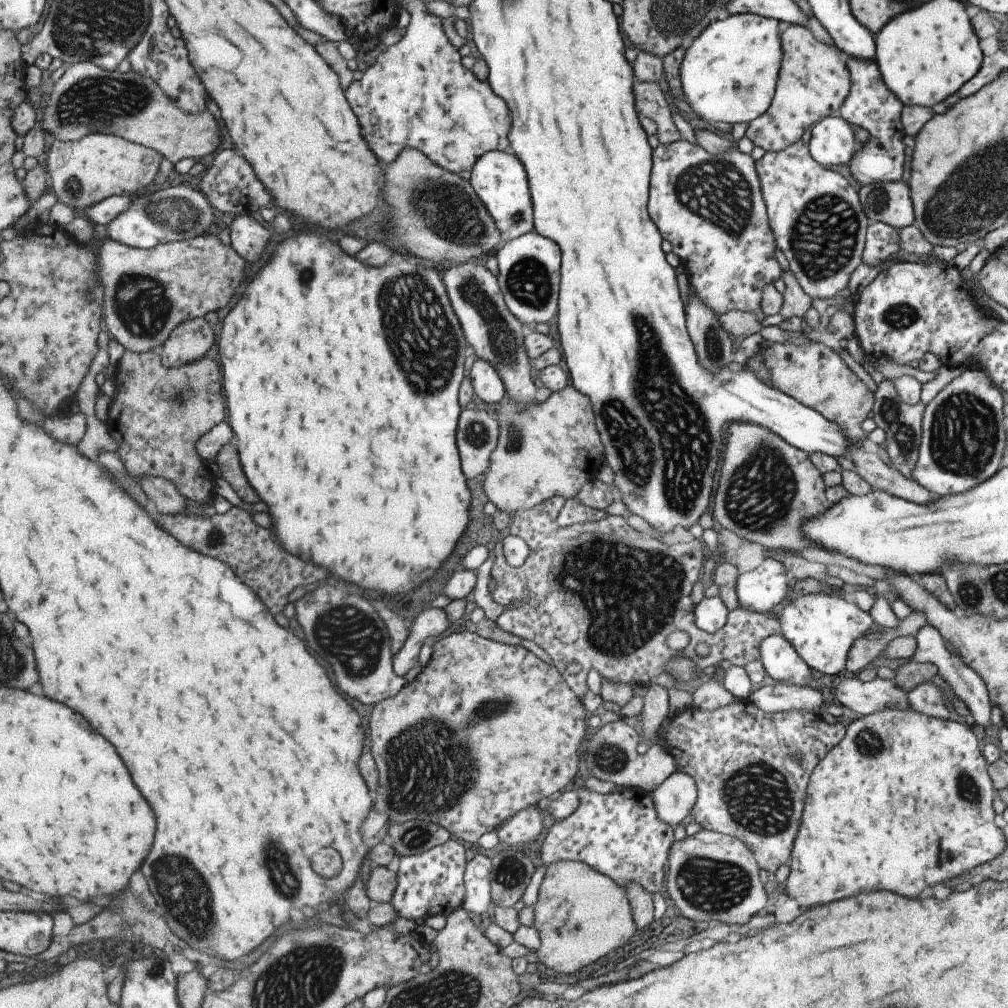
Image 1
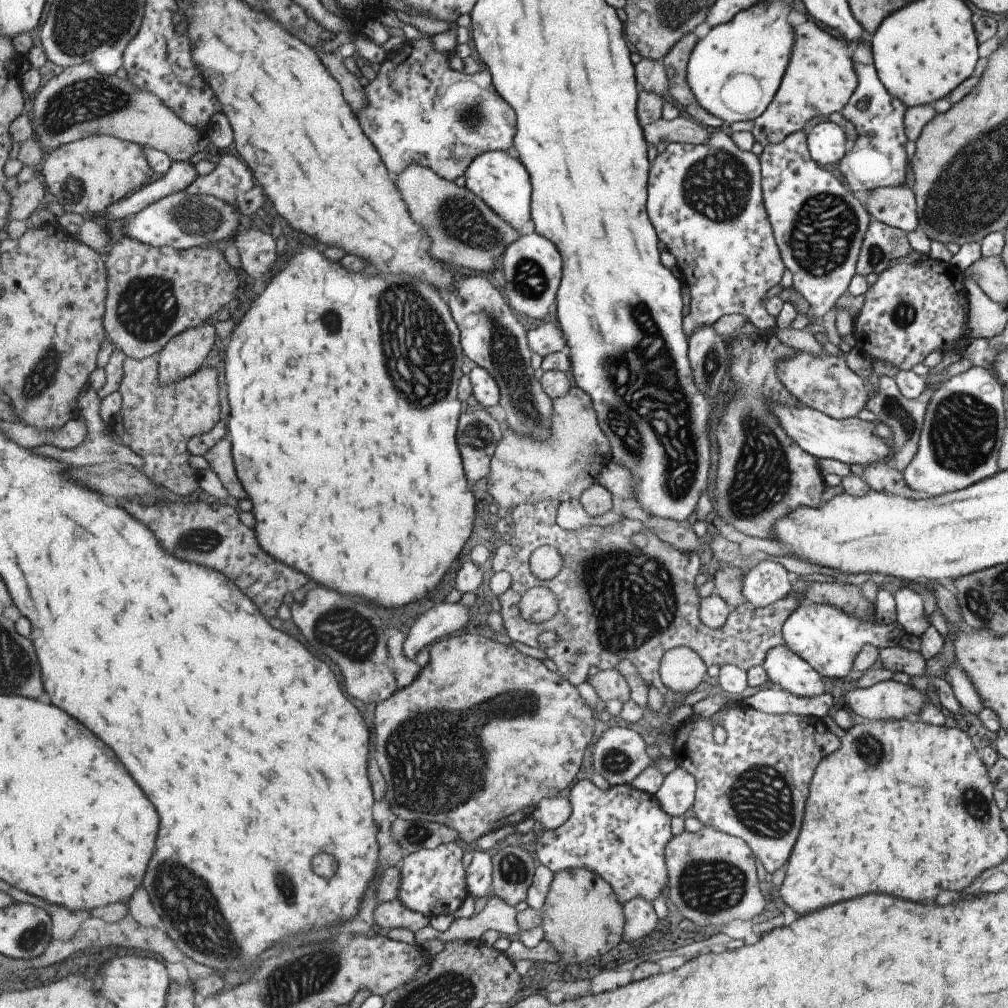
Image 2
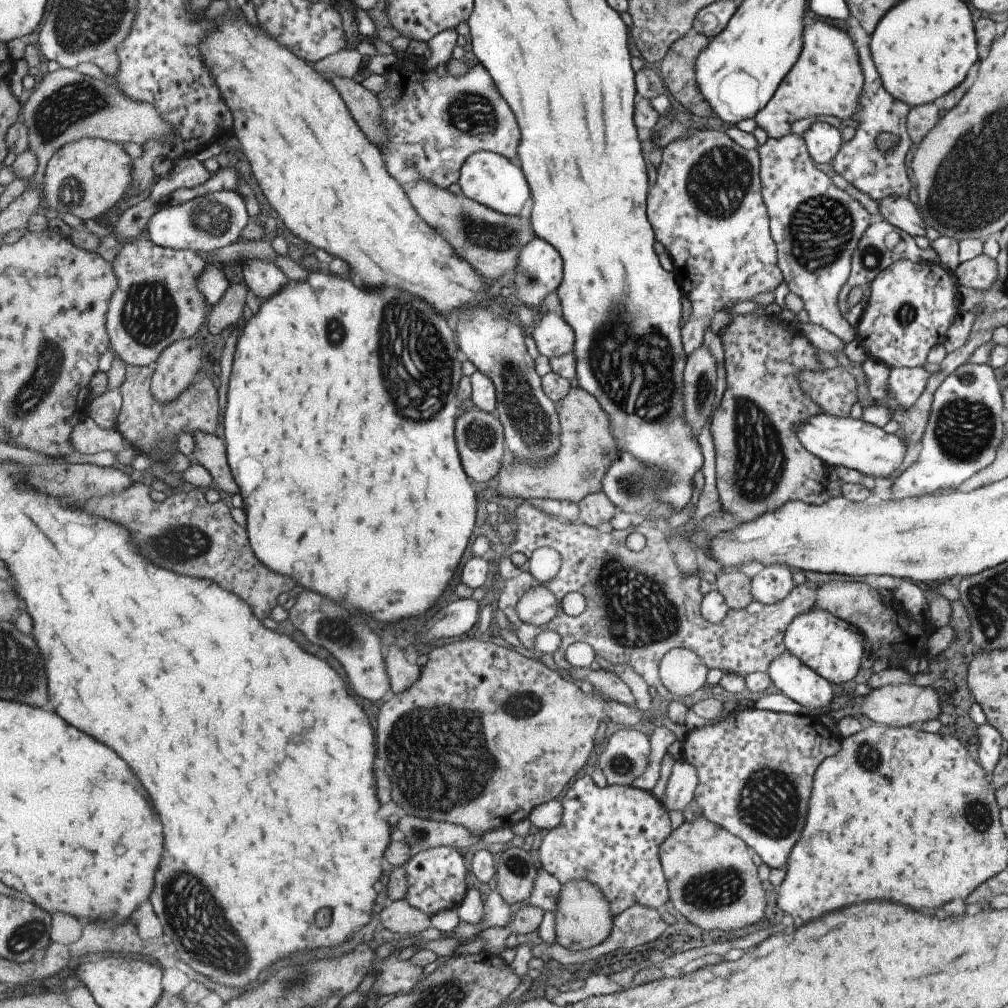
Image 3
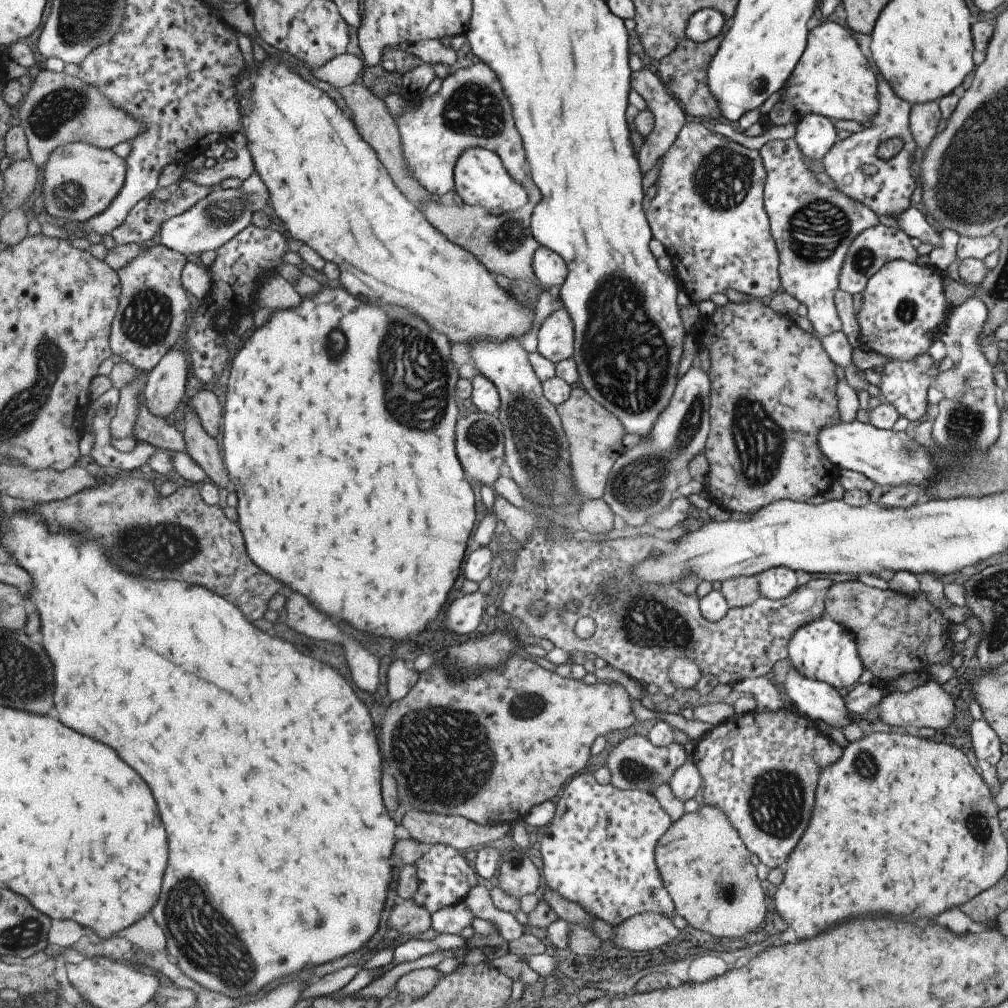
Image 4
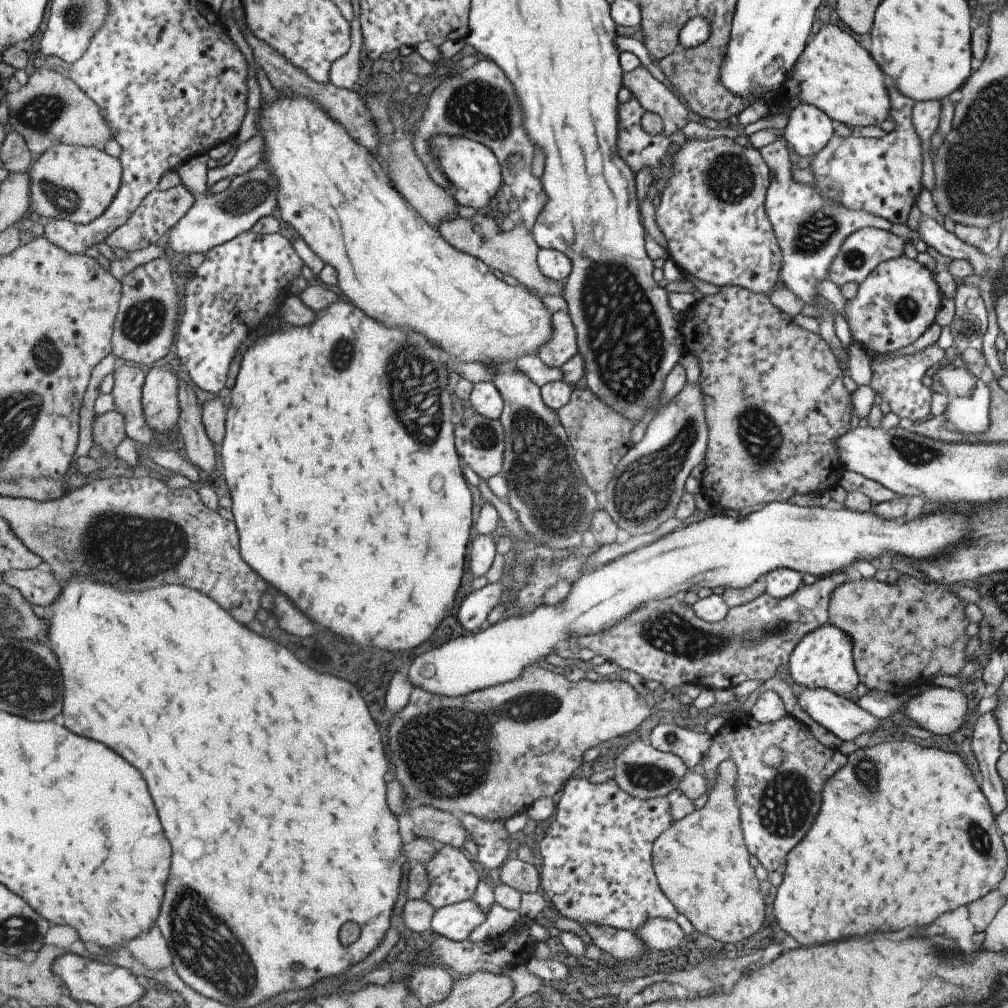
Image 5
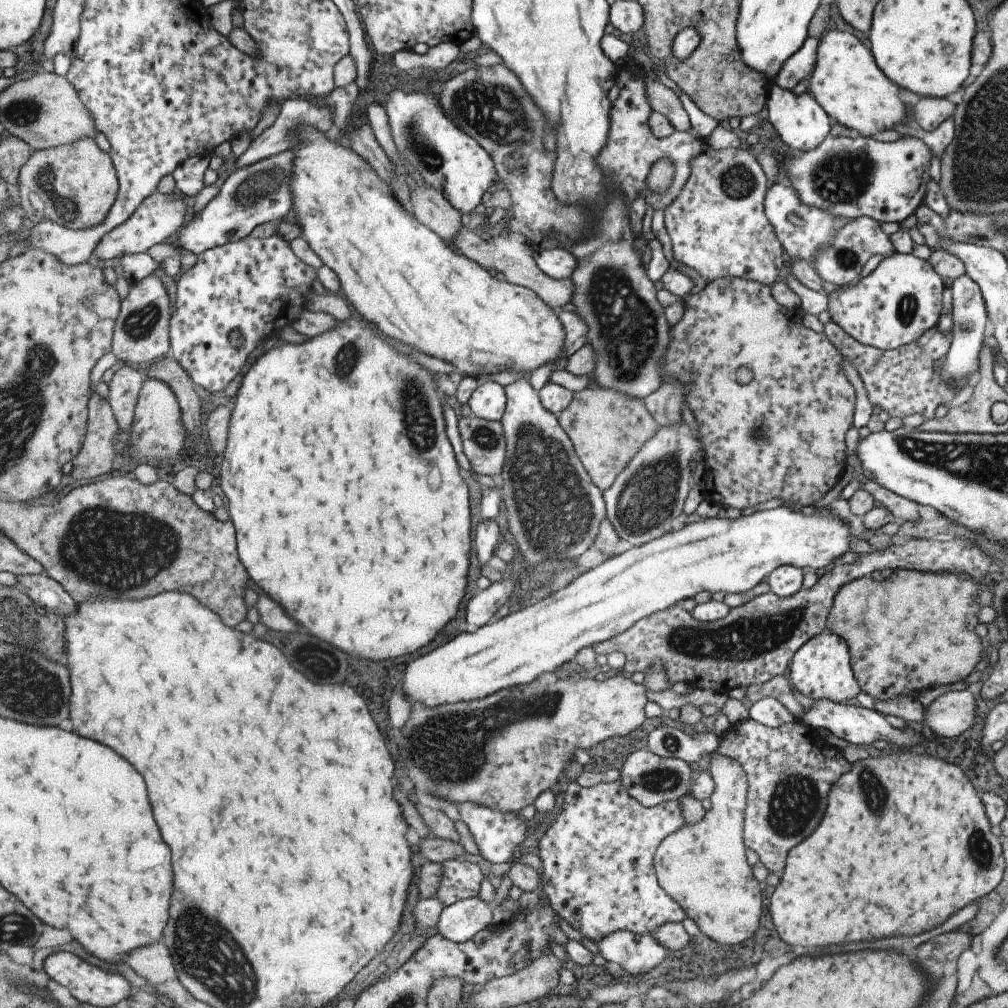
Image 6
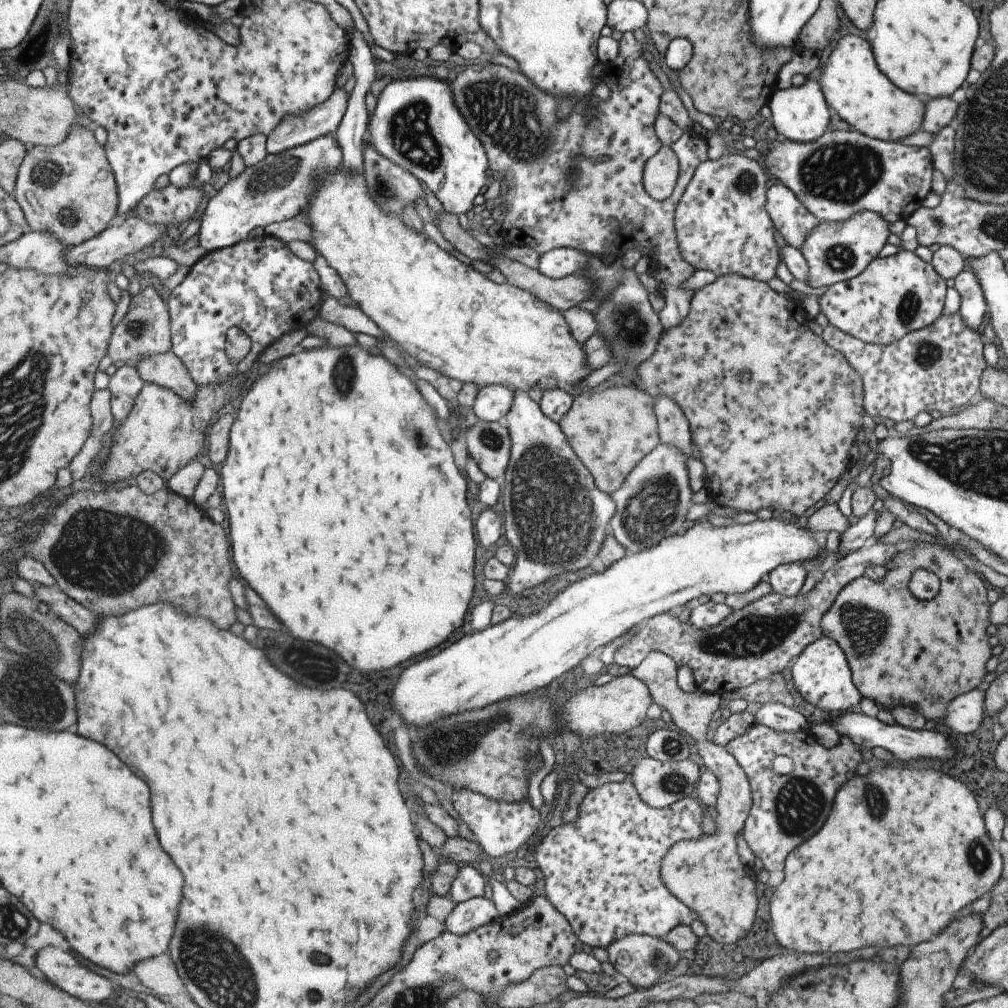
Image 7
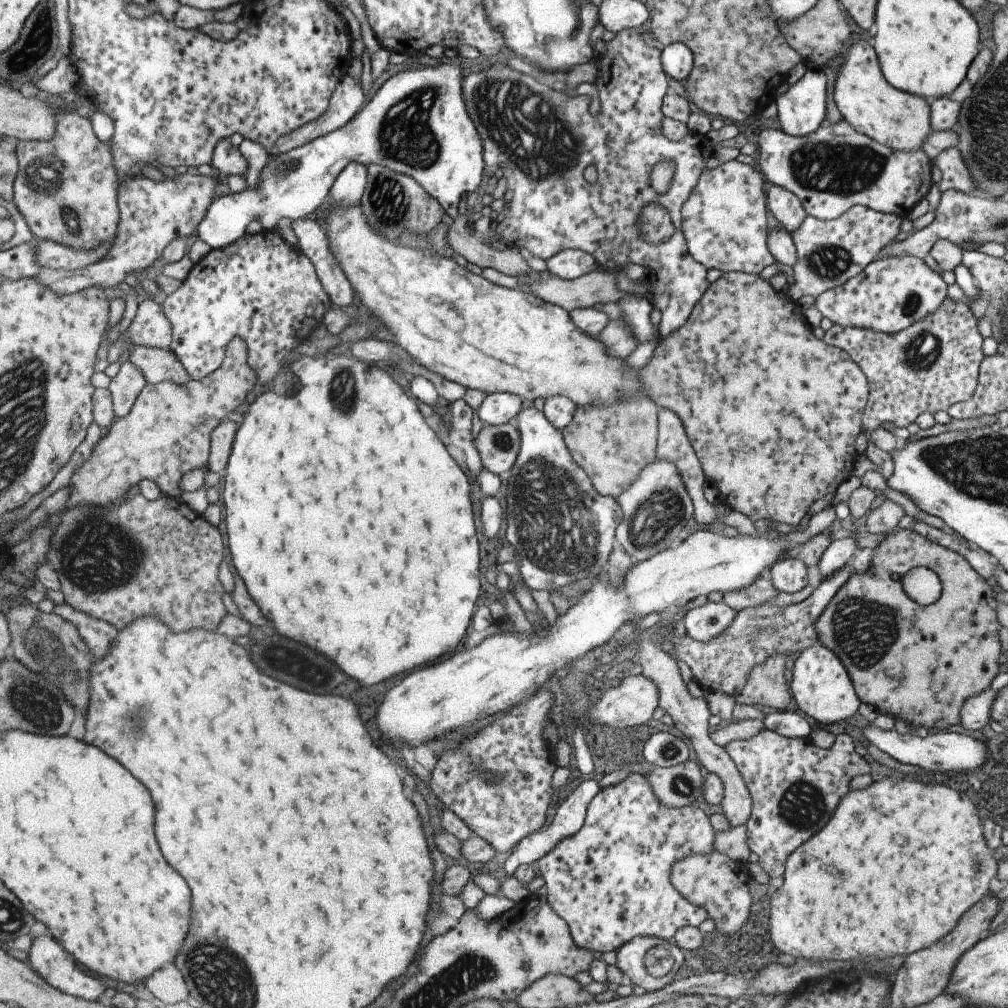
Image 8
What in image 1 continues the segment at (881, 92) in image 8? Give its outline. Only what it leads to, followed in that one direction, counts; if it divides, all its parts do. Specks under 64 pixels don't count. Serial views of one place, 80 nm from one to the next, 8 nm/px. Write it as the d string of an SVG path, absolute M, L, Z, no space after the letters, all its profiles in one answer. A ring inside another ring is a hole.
M791 23L780 30L782 59L773 98L767 110L750 120L744 131L744 136L764 151L775 152L795 142L809 126L837 112L849 94L851 79L846 64L839 58L841 51L816 40L809 29Z

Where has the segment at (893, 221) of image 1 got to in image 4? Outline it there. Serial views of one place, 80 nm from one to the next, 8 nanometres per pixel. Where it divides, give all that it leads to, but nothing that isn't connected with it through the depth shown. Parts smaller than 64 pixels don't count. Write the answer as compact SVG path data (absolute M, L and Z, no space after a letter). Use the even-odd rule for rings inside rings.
M907 207L898 217L893 217L899 229L901 229L908 237L915 237L934 247L941 247L940 233L935 230L930 220L925 217L922 211L917 211L915 207Z

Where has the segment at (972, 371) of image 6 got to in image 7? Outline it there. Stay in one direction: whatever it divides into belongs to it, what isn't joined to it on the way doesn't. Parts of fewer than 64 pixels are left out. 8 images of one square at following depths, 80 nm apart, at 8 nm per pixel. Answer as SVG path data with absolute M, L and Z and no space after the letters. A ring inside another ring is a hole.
M965 269L961 270L953 278L953 281L955 281L953 288L959 294L959 309L957 314L961 316L963 324L969 330L977 332L982 317L987 312L981 288L979 288L975 276Z

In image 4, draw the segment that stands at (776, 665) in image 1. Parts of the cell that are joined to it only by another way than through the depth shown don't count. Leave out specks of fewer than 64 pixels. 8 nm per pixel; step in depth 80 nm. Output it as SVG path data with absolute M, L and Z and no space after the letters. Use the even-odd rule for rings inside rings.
M791 667L779 686L785 690L797 712L811 722L821 720L841 731L852 722L844 698L828 684L804 677Z

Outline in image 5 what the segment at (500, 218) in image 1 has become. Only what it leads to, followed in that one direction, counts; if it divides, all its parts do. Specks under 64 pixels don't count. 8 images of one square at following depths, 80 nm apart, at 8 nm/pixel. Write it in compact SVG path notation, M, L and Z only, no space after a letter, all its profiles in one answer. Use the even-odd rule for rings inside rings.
M439 134L439 138L431 138L431 152L439 156L439 163L442 164L447 182L449 182L448 190L456 205L461 204L461 206L468 206L469 209L478 211L498 202L502 193L505 196L500 164L487 146L464 137L451 138L451 136Z

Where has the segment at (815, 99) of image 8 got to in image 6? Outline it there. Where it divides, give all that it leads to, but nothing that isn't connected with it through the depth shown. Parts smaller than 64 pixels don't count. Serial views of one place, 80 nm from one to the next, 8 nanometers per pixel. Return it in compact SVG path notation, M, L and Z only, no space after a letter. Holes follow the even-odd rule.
M773 84L769 88L768 96L765 98L765 107L769 113L769 122L773 125L781 141L789 146L793 152L801 154L807 150L815 150L829 134L830 117L823 112L823 108L813 100L811 94L792 94L788 90L782 90Z

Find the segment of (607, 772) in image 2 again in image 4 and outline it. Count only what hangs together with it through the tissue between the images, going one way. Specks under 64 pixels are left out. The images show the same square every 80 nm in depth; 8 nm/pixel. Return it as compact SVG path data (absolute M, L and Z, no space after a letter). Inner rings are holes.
M640 735L624 739L613 748L606 760L610 772L610 783L621 790L643 791L651 793L657 786L669 782L674 770L686 761L683 749L677 743L666 747L656 747L647 737Z

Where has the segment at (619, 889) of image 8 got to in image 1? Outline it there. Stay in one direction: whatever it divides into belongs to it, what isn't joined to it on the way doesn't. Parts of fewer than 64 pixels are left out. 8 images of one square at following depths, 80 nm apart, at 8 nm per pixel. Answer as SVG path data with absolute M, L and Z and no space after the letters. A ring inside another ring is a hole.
M585 787L575 791L577 808L563 820L554 821L540 842L540 858L547 866L559 861L579 861L610 878L625 890L629 884L643 887L650 895L661 892L663 866L668 859L668 850L673 840L672 828L663 822L655 812L652 796L646 790L633 787L616 787L613 792L600 794Z

